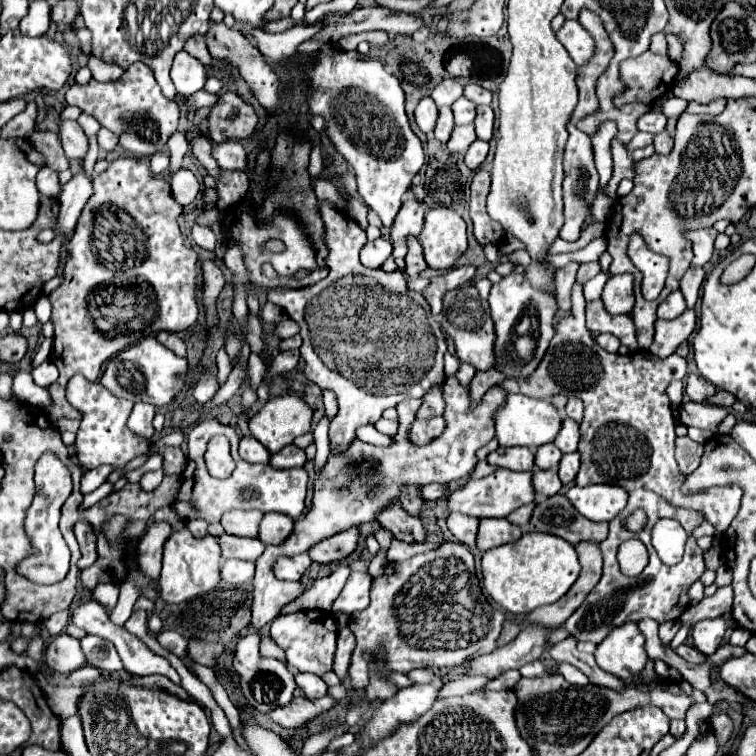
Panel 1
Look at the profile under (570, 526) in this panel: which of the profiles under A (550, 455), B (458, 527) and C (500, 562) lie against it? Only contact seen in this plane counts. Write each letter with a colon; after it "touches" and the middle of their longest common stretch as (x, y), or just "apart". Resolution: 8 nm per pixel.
A: apart
B: apart
C: touches (553, 534)

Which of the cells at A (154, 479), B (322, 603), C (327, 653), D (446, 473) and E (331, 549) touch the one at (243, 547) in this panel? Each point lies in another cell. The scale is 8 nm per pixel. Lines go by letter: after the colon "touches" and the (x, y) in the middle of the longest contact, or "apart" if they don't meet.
A: apart
B: apart
C: apart
D: touches (260, 555)
E: apart

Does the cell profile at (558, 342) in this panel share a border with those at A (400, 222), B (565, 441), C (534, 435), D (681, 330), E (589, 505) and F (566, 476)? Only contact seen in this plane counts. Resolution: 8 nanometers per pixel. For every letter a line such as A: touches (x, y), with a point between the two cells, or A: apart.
A: apart
B: touches (579, 436)
C: touches (528, 395)
D: touches (660, 357)
E: touches (604, 483)
F: touches (579, 465)

